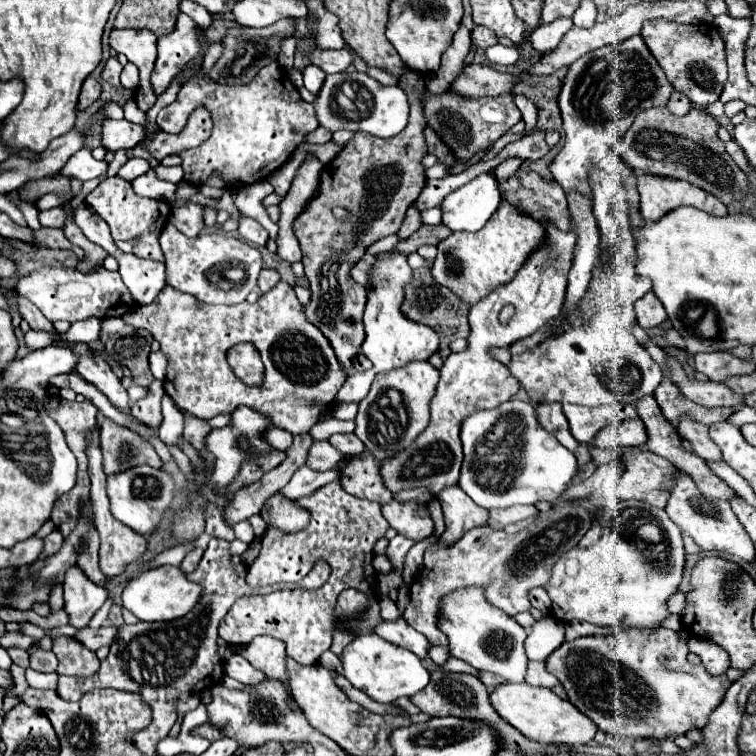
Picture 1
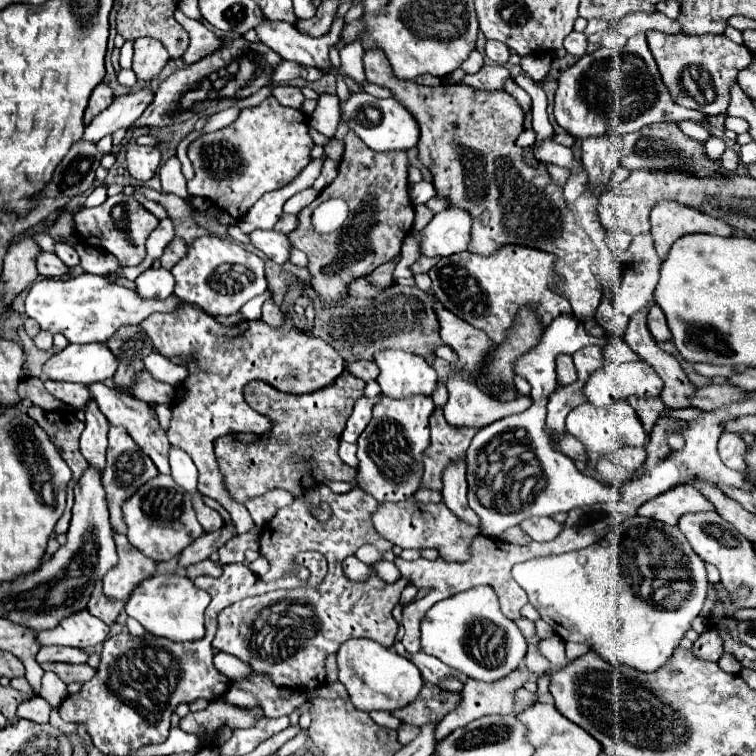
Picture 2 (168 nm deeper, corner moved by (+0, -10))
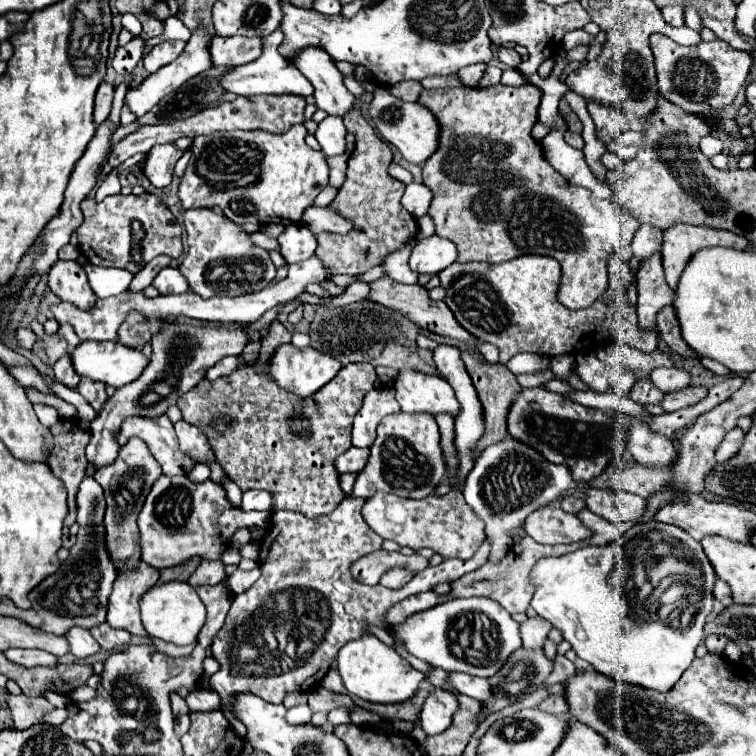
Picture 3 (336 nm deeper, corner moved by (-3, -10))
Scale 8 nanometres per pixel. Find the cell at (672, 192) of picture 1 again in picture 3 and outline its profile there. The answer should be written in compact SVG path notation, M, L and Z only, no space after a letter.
M677 223L677 227L663 233L663 267L669 287L673 291L677 289L681 271L697 251L705 247L731 247L743 251L747 245L749 241L745 237L733 235L731 231Z

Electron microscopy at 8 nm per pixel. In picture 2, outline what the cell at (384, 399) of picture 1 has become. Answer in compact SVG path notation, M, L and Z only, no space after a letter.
M382 395L372 409L372 419L358 437L358 485L366 489L376 501L404 501L412 497L422 477L422 453L430 443L428 417L434 411L432 397L412 395L392 399Z

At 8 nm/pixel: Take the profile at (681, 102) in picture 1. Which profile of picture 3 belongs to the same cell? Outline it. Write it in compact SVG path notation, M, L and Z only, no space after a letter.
M707 135L705 139L701 139L701 151L705 157L713 157L723 151L723 143L715 135Z

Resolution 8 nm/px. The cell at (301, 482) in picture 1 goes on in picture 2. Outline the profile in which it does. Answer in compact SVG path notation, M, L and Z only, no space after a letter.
M274 489L266 495L260 495L258 499L250 499L250 503L246 503L246 509L250 511L254 523L258 527L264 527L280 507L286 507L292 501L294 501L294 495L290 495L290 491Z

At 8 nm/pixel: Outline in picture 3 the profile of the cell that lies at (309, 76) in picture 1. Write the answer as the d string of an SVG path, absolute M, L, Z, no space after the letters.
M325 117L321 123L319 123L319 129L315 133L319 145L321 145L321 151L331 157L331 155L341 155L345 153L345 137L347 137L347 129L343 125L343 119L337 119L337 117Z

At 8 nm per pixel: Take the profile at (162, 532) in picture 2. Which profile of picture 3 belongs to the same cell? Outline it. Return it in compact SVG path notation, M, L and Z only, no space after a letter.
M161 475L147 495L139 515L143 561L155 569L165 569L181 565L193 557L221 559L239 527L267 525L270 518L269 511L245 513L231 507L225 499L225 489L211 479L193 483L189 477Z

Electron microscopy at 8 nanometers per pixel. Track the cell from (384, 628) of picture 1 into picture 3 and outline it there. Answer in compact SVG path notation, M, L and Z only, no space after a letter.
M449 673L449 681L459 693L473 697L479 703L489 701L491 695L493 695L489 681L483 679L483 677L473 677L473 675L467 675L467 673Z

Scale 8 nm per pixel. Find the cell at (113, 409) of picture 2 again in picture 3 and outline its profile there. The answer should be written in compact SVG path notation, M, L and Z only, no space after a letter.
M161 415L159 419L125 419L117 441L119 445L125 445L131 437L139 437L147 443L165 475L187 475L197 463L179 449L173 423L167 415Z

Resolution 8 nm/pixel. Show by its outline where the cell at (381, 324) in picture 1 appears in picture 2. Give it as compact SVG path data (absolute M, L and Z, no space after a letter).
M380 349L374 353L374 363L380 369L378 385L384 395L394 399L408 395L432 395L438 375L422 355L402 349Z

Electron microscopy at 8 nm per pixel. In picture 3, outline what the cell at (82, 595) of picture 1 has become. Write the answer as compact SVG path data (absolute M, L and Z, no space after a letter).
M73 629L73 631L69 631L67 639L69 639L69 645L71 645L71 653L73 653L77 659L85 659L85 657L91 657L91 655L99 653L97 641L95 641L93 635L87 633L87 631Z

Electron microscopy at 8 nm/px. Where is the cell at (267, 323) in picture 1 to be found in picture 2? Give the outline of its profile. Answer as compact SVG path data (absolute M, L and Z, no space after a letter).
M184 301L178 311L152 313L140 323L158 353L164 357L186 359L182 365L188 369L188 377L180 383L172 401L172 421L166 435L172 445L182 447L192 457L200 473L200 493L216 499L230 513L238 535L248 533L254 527L254 521L250 519L250 513L244 505L230 501L230 495L226 495L212 443L214 439L234 431L262 435L272 429L272 421L260 413L254 413L252 407L244 401L242 387L252 379L262 379L278 391L296 395L314 393L332 385L346 371L344 359L336 353L334 347L314 335L306 335L294 325L292 317L288 315L290 307L292 303L282 303L280 311L284 315L284 323L280 327L272 327L262 319L246 319L228 327L192 303Z

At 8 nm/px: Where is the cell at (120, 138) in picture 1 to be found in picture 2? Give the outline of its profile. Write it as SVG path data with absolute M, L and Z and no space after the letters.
M138 143L126 145L126 165L128 165L126 169L138 181L148 181L156 173L160 161L162 159L158 147L138 145Z

